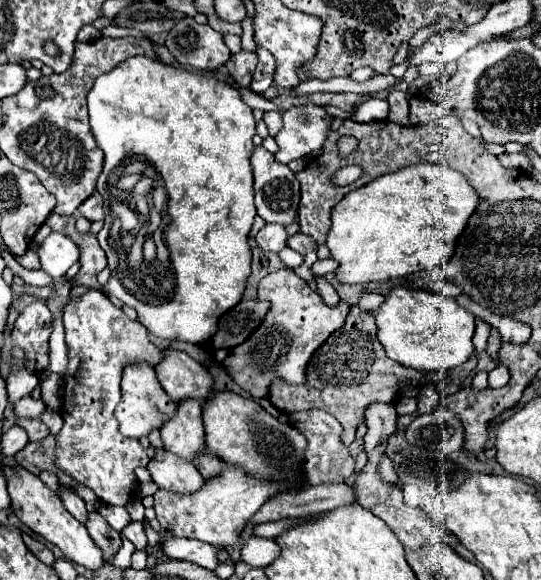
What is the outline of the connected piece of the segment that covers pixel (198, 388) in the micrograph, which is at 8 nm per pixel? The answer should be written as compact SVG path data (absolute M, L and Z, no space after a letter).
M174 348L164 350L164 358L156 366L156 376L164 392L174 400L190 396L204 402L212 388L212 378L206 368L186 352Z

